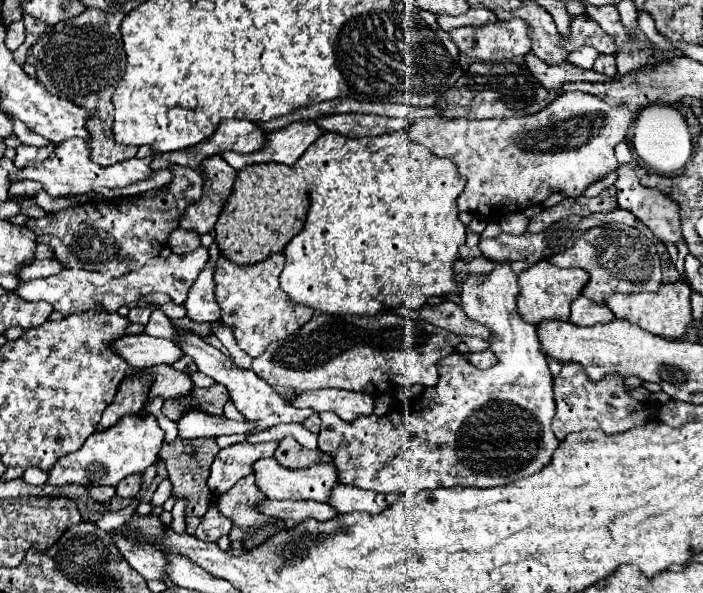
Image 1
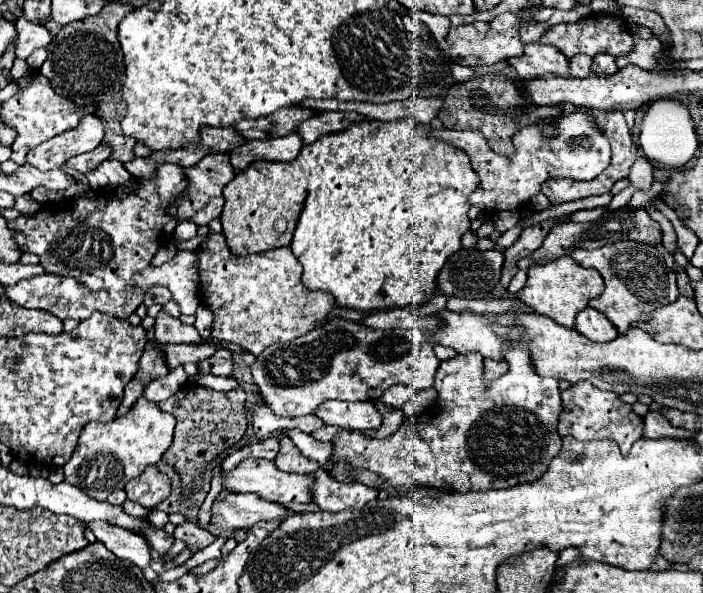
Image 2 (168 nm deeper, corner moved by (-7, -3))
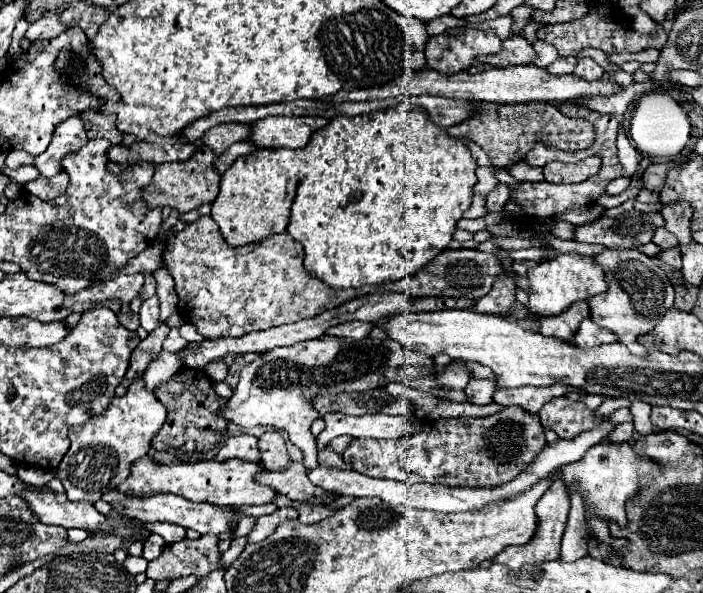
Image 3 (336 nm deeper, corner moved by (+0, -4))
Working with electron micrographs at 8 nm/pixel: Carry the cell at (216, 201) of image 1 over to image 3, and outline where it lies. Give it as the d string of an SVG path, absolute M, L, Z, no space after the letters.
M200 144L200 152L196 152L196 156L192 156L192 160L186 162L172 162L172 164L160 164L156 166L154 178L148 184L148 188L144 190L144 198L148 202L150 208L154 206L170 206L176 208L180 214L190 212L200 208L202 204L210 204L216 200L218 196L218 184L220 184L220 174L214 168L214 162L218 160L218 156L204 144Z

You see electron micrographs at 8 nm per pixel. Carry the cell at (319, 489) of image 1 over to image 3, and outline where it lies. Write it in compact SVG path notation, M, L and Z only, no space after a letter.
M148 456L136 460L132 464L130 476L118 486L120 492L128 496L154 496L154 494L178 494L188 500L198 502L212 502L218 506L254 506L254 504L266 504L274 502L278 492L272 486L264 486L256 480L256 474L264 472L260 464L244 462L244 460L202 460L194 464L172 464L162 466L152 462Z

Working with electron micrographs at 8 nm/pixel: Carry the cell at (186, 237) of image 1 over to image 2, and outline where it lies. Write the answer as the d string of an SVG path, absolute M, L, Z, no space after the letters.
M181 221L177 227L175 227L175 239L177 241L183 241L183 239L191 239L197 235L197 225L191 223L191 221Z

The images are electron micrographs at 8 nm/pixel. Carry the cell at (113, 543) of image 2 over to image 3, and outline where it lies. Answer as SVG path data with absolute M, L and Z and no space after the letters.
M32 492L32 496L22 496L28 500L30 508L44 520L44 524L54 524L62 528L80 528L88 534L102 530L106 516L100 514L88 502L70 502L64 494L56 492Z

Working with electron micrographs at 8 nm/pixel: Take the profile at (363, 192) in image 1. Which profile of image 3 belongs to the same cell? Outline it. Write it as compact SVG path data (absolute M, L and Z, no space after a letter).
M406 100L390 110L382 110L382 112L374 112L374 114L362 114L362 116L354 116L354 118L336 116L328 122L328 126L316 130L304 148L296 150L262 148L262 150L256 150L252 156L238 158L220 178L220 194L212 204L212 220L218 224L222 238L234 248L246 246L250 242L260 242L272 234L284 232L288 226L288 234L304 246L306 272L310 272L314 278L326 282L332 288L340 290L340 288L360 288L366 284L396 282L396 280L404 280L410 274L416 274L420 268L424 268L430 260L434 260L448 246L448 242L452 240L456 222L462 218L464 210L472 202L472 186L476 184L474 170L476 170L476 160L472 158L470 150L460 140L450 138L446 134L446 130L432 124L432 120L428 120L428 114L422 108L416 108L414 104L410 104Z

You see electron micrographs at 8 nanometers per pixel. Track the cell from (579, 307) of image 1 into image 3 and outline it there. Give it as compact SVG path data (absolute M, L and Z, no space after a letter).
M584 318L578 326L578 332L574 334L574 344L580 348L594 348L594 346L602 346L602 344L612 344L616 340L618 338L612 332L596 326L590 318Z

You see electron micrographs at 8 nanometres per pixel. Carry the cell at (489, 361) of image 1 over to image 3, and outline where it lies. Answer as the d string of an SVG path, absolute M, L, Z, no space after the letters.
M472 378L466 386L468 402L474 402L474 404L490 404L494 392L496 392L494 378Z

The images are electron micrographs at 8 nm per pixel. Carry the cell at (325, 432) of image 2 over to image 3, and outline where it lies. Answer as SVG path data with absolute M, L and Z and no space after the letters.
M324 446L322 450L318 450L318 462L322 466L336 466L336 468L348 468L344 462L342 462L342 456L336 454L330 446Z

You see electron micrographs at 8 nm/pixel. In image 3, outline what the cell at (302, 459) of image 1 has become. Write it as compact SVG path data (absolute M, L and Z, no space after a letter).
M266 432L260 436L260 464L266 470L286 470L290 462L286 442L278 432Z

